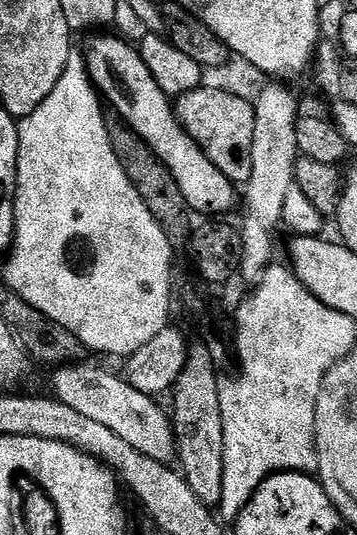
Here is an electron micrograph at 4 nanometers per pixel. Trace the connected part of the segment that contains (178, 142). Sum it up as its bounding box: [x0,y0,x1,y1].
[83,35,239,215]

